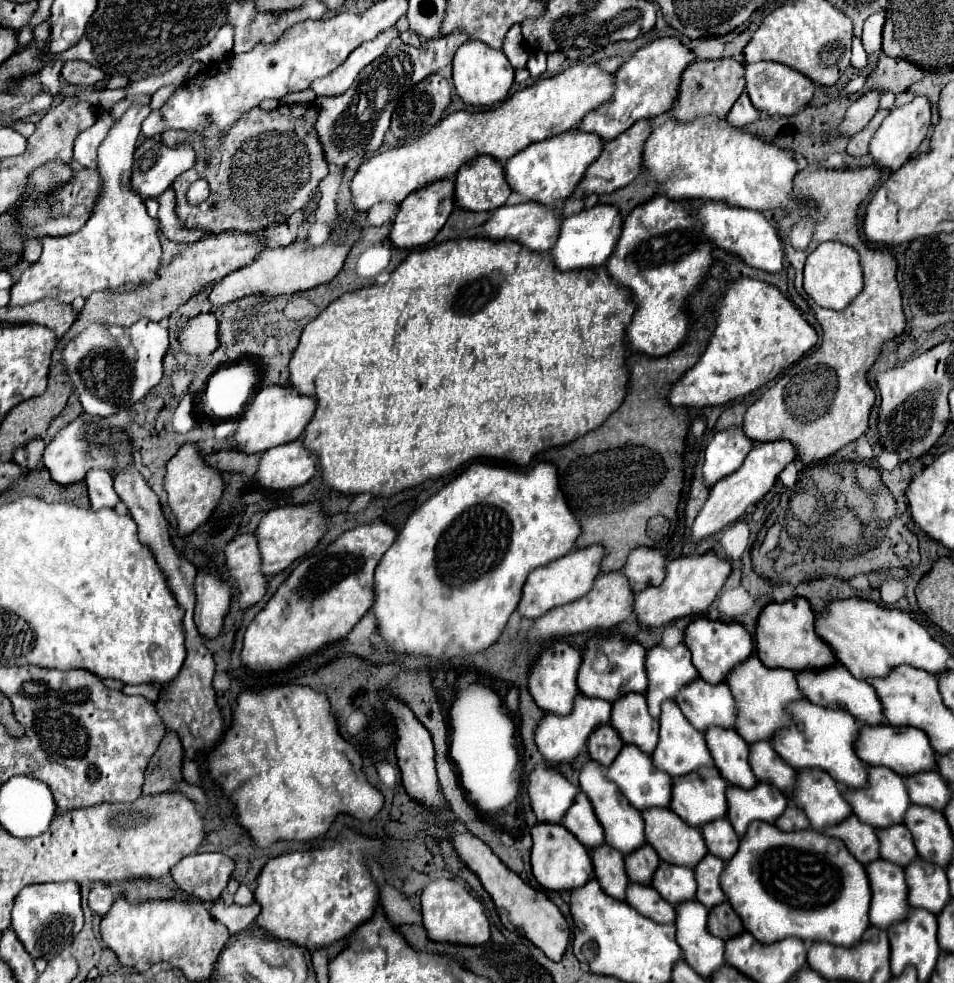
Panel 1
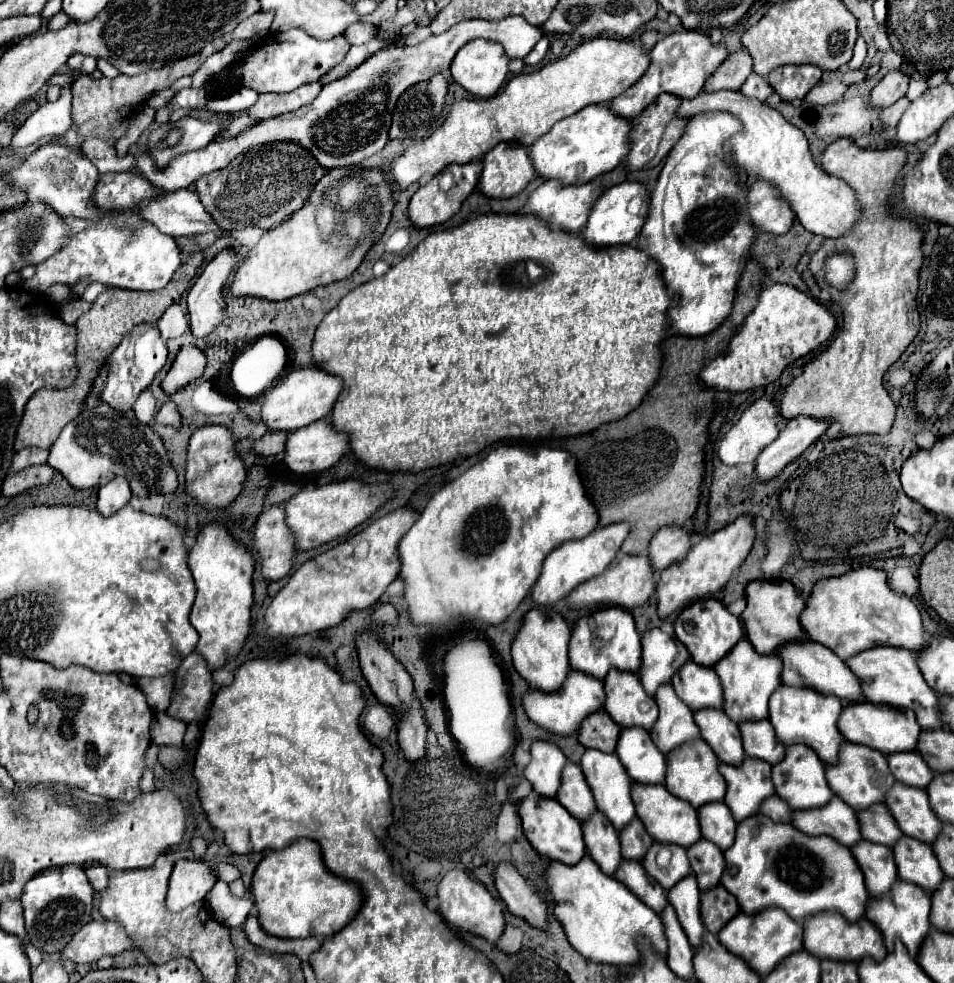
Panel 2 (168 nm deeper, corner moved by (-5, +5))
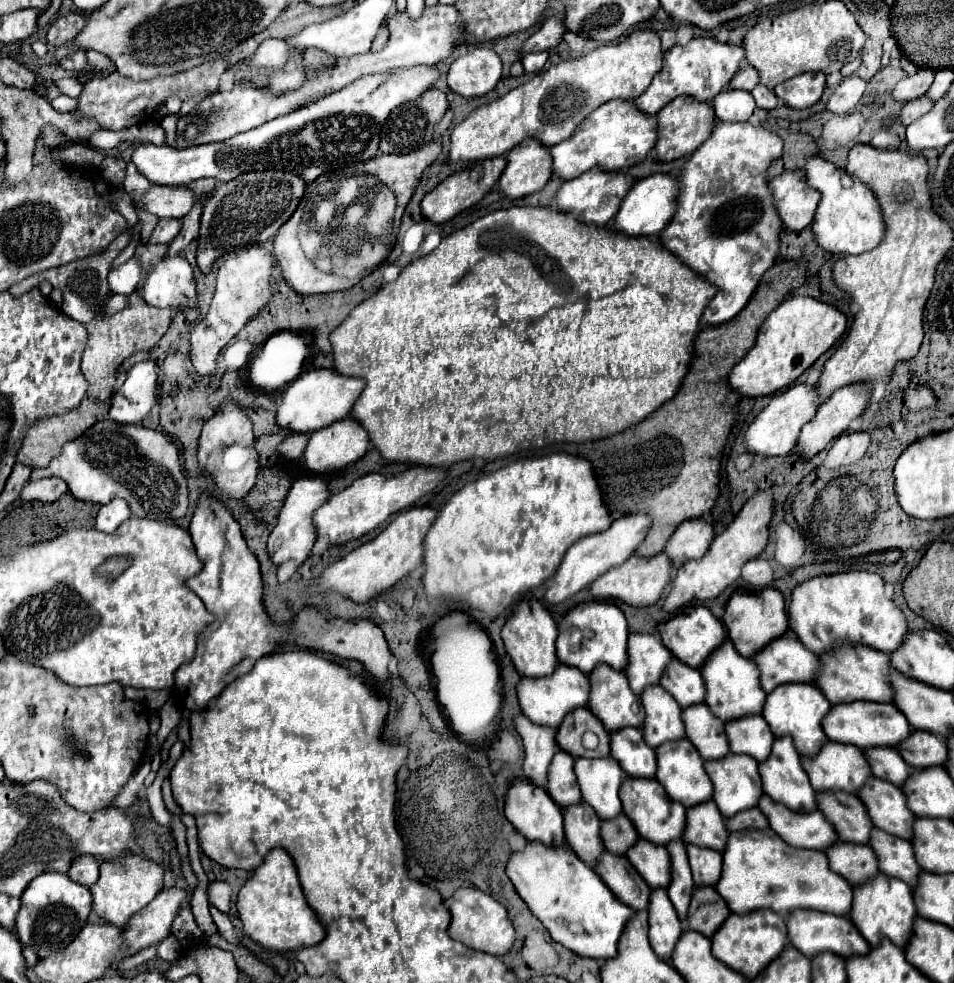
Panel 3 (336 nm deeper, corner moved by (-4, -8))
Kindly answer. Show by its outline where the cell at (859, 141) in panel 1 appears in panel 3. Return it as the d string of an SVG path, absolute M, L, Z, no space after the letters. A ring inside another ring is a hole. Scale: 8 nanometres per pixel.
M922 96L922 98L918 98L918 100L912 100L912 102L908 102L908 104L902 108L898 120L900 120L904 126L908 126L908 124L912 124L914 120L918 120L920 116L924 116L932 106L934 106L934 102L932 102L932 100L926 100L926 96Z

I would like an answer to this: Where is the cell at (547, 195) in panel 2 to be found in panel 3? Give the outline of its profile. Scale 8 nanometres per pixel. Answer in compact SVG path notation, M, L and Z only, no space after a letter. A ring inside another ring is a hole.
M586 172L586 176L578 176L578 180L568 180L560 186L560 190L554 194L552 206L560 212L570 212L576 216L578 222L594 224L594 226L606 226L614 212L618 212L618 204L622 202L622 196L632 186L632 178L618 172L618 176L602 176L602 172Z

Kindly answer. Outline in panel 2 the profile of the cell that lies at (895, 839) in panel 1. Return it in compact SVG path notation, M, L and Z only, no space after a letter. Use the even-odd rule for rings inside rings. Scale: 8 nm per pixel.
M885 805L869 807L867 811L857 811L857 815L863 823L863 839L867 841L893 847L897 839L903 835Z

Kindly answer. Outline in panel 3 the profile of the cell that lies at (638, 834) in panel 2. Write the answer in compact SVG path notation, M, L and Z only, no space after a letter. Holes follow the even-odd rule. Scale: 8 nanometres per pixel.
M622 814L610 824L602 822L602 840L606 840L606 850L616 856L626 856L626 852L638 842L638 832L634 824Z

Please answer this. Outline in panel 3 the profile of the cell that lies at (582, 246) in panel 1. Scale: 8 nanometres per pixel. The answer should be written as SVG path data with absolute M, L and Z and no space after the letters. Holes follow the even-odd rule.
M654 174L654 176L634 182L634 186L624 196L620 210L608 228L612 232L620 232L628 238L658 236L658 232L662 232L662 228L666 226L670 212L674 212L674 180L670 174Z

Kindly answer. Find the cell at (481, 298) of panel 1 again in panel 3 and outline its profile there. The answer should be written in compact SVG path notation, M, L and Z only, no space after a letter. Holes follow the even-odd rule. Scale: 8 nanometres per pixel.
M550 208L496 210L444 238L434 252L408 264L394 282L384 284L376 294L360 302L330 334L334 370L342 376L366 380L350 416L368 432L372 446L378 448L386 462L448 468L464 460L504 458L520 450L536 450L558 442L600 440L642 422L678 392L692 356L692 340L698 334L702 308L706 308L710 296L714 296L714 288L706 288L694 272L688 272L668 252L662 252L656 238L622 240L622 236L614 236L606 228L574 224L570 216L558 216Z

